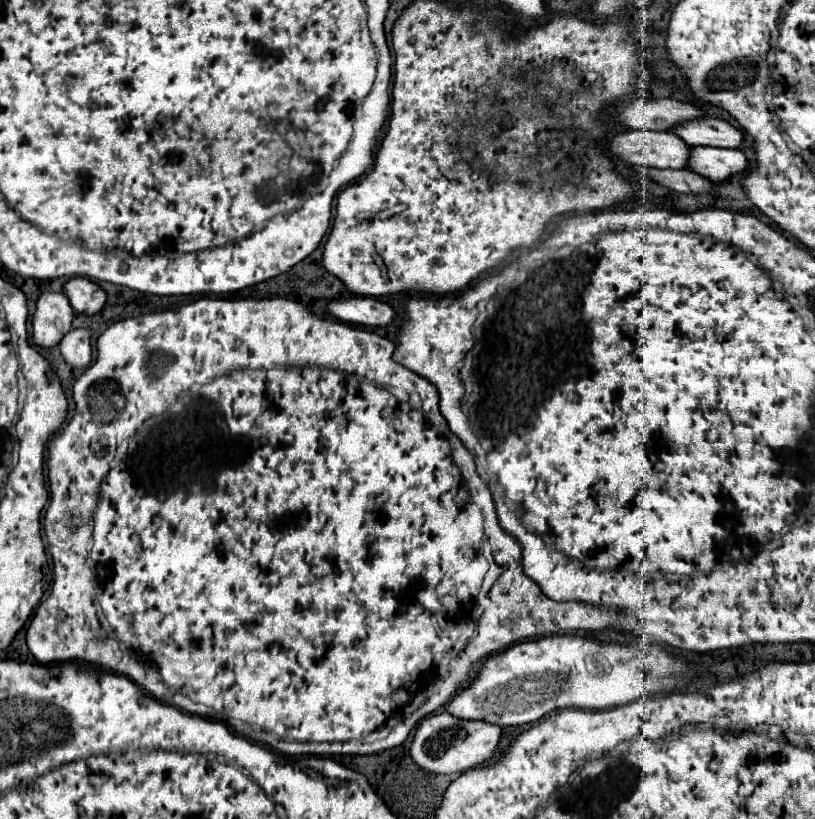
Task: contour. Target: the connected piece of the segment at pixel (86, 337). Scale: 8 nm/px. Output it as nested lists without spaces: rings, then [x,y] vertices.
[[[72,329],[60,343],[60,353],[72,369],[86,369],[92,361],[90,333],[86,329]]]

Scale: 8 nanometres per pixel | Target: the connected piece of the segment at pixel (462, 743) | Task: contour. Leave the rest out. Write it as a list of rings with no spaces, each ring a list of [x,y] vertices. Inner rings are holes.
[[[446,713],[430,715],[416,727],[414,739],[410,743],[410,757],[418,767],[430,773],[462,773],[476,765],[482,765],[494,755],[500,733],[502,729],[498,725],[482,721],[462,721]]]

